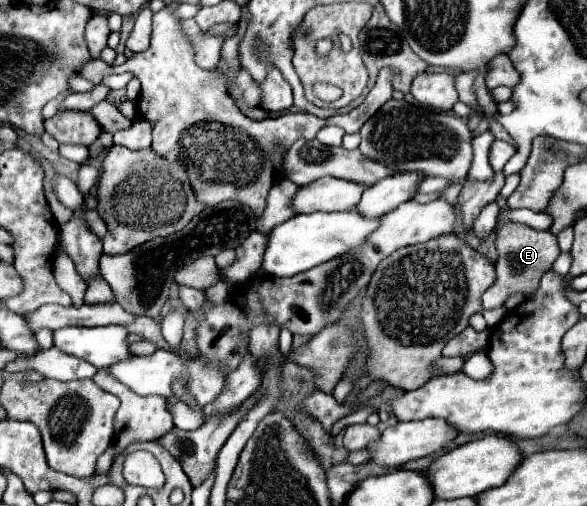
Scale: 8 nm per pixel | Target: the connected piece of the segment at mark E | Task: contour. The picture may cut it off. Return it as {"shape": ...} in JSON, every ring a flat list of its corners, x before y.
{"shape":[[501,222,495,226,495,246,497,246,497,264,495,264,495,284,483,294,483,308,493,310,505,306,507,298,513,294,523,294,529,298,539,288,541,276,551,268,555,258,559,256,557,238,549,232,539,232,521,222]]}

